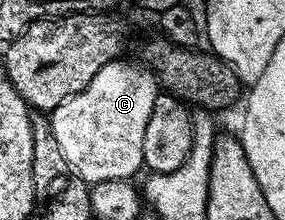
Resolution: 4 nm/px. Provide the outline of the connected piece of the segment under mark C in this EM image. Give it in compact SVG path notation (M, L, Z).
M124 59L105 63L97 75L77 95L65 99L55 109L50 110L51 133L57 139L57 145L65 154L69 167L82 181L126 181L134 178L138 169L144 168L143 144L145 143L145 126L149 124L149 115L153 113L153 103L159 98L161 86L159 78L142 64L130 65Z

